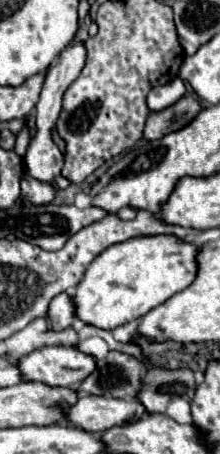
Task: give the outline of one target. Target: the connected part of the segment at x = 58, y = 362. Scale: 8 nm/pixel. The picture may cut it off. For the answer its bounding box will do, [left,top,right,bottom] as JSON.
[19,345,95,389]

